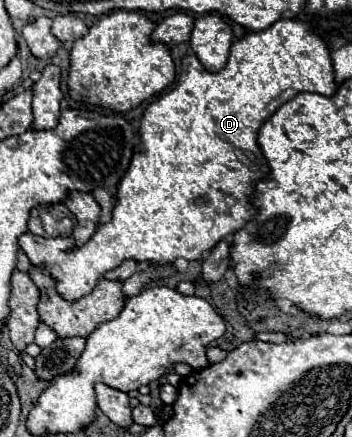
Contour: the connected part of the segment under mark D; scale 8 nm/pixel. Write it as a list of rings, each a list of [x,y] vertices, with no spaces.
[[[298,19],[276,21],[266,31],[248,33],[232,43],[230,57],[220,73],[206,71],[196,55],[188,55],[182,61],[182,71],[174,87],[152,101],[142,115],[138,151],[134,151],[134,159],[130,159],[130,167],[116,187],[116,205],[110,223],[98,225],[96,233],[84,245],[76,245],[72,237],[44,239],[34,233],[24,233],[20,248],[34,267],[44,269],[54,279],[58,295],[66,301],[78,301],[88,295],[104,273],[116,269],[126,259],[134,259],[136,263],[148,261],[152,265],[174,263],[178,257],[186,261],[202,259],[218,241],[230,237],[256,215],[250,195],[254,183],[268,175],[268,163],[258,147],[258,131],[282,103],[302,91],[332,95],[336,83],[324,39],[308,23]]]

